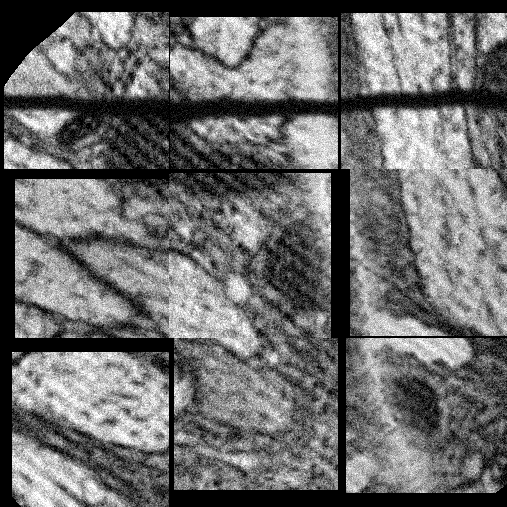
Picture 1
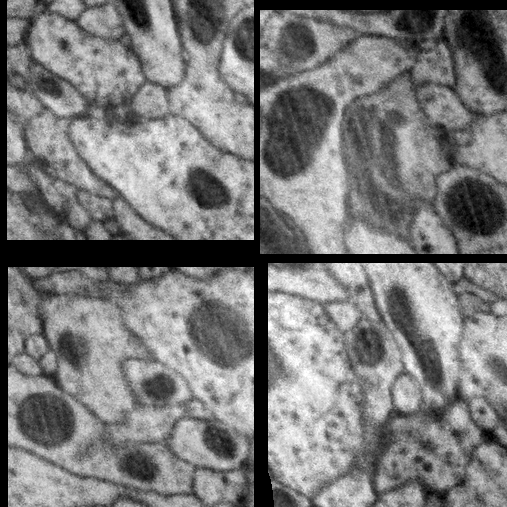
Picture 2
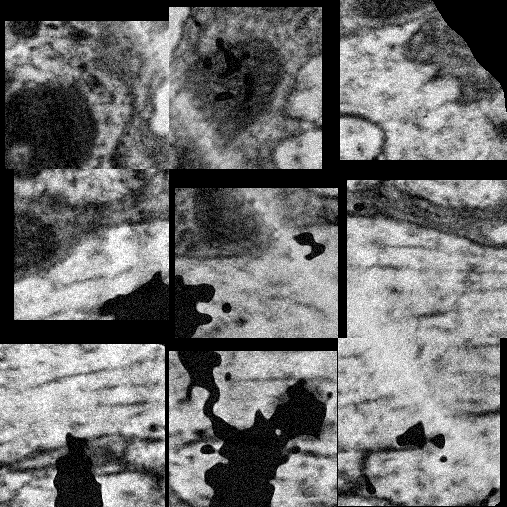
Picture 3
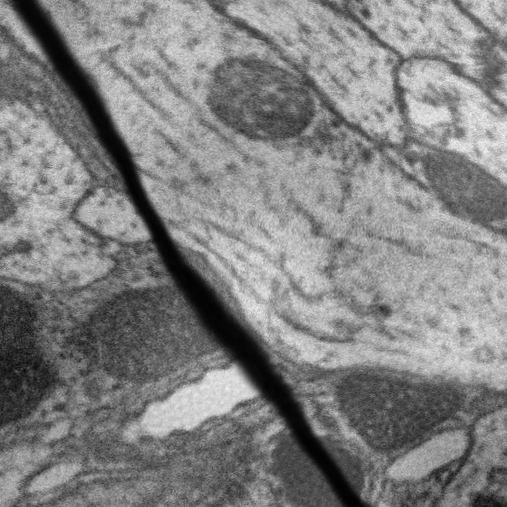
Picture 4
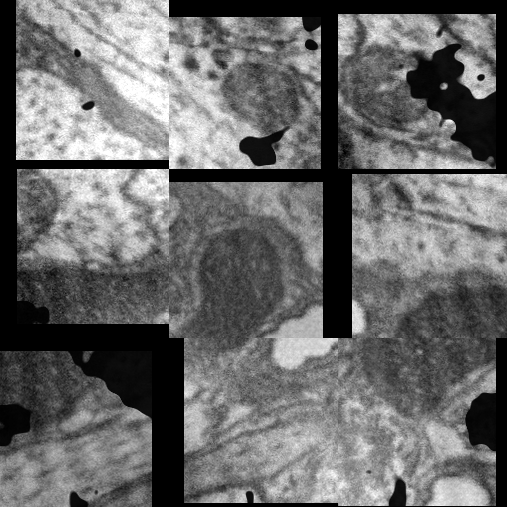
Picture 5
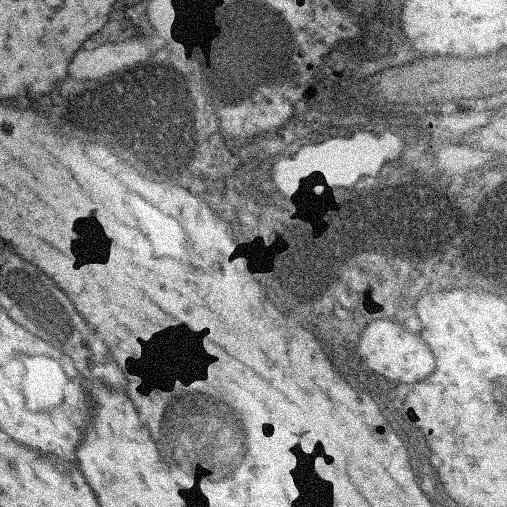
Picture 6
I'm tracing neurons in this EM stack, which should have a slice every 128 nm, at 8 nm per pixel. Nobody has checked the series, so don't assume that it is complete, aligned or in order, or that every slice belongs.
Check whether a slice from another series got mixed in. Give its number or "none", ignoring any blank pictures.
2

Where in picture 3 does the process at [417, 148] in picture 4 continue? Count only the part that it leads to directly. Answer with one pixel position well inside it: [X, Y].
[101, 455]

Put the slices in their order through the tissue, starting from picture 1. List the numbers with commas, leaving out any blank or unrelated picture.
1, 5, 6, 4, 3

